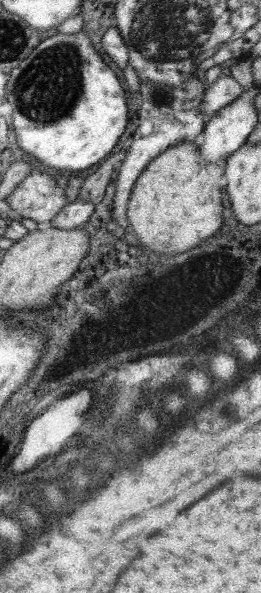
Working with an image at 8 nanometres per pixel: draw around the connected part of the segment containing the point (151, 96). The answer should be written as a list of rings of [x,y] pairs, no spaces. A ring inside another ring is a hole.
[[[199,72],[190,75],[190,77],[186,78],[185,82],[178,87],[151,84],[144,80],[139,81],[140,89],[138,89],[137,93],[142,101],[140,101],[140,110],[137,116],[139,117],[140,124],[136,127],[136,132],[132,137],[132,145],[127,149],[126,157],[121,161],[121,165],[119,166],[120,174],[118,176],[118,185],[115,193],[114,209],[111,209],[113,211],[112,219],[123,228],[129,225],[127,218],[127,203],[135,179],[138,179],[138,176],[144,171],[147,163],[150,163],[150,160],[158,157],[165,149],[176,145],[182,145],[182,143],[190,143],[190,141],[194,142],[202,134],[206,122],[205,115],[201,110],[201,101],[205,92],[203,80],[203,73]]]

